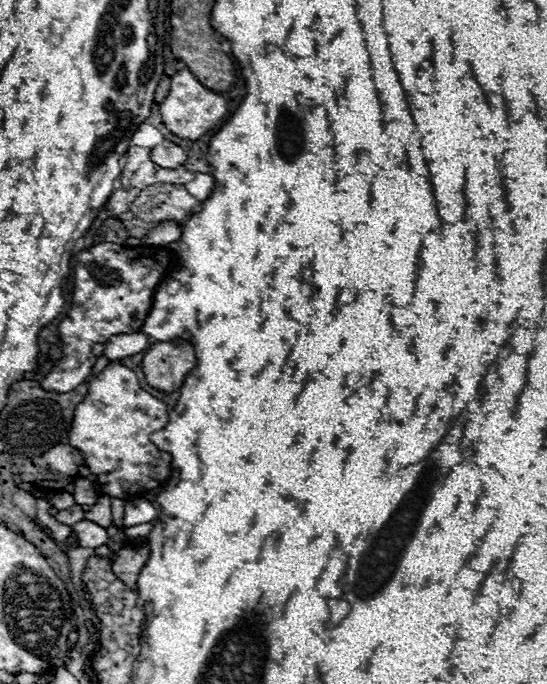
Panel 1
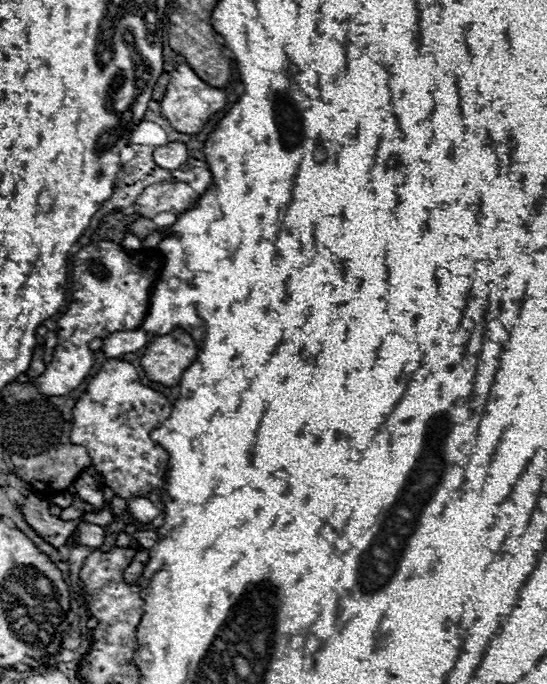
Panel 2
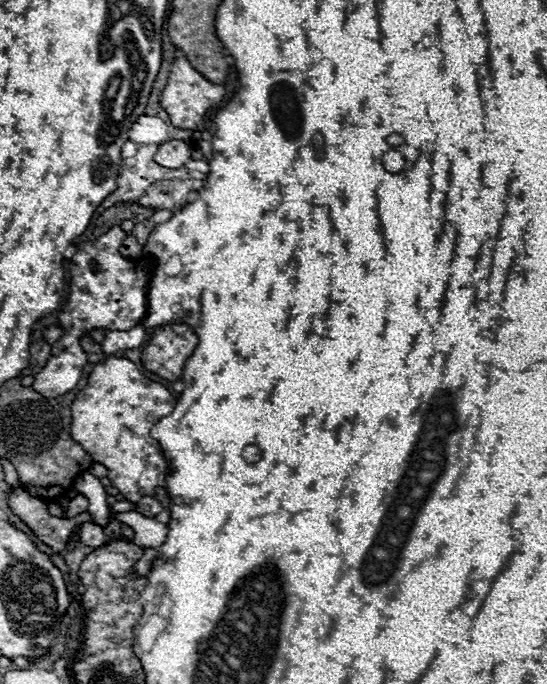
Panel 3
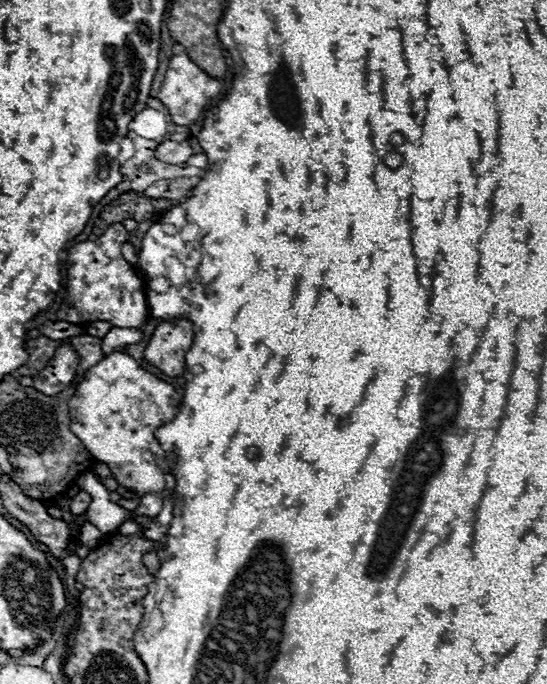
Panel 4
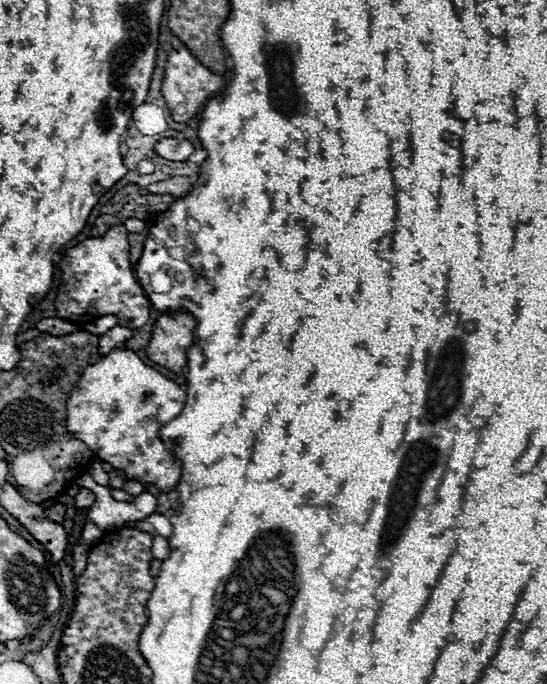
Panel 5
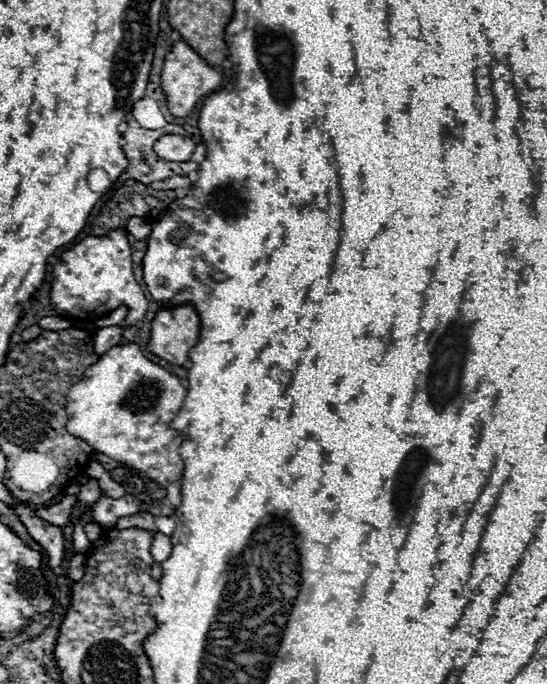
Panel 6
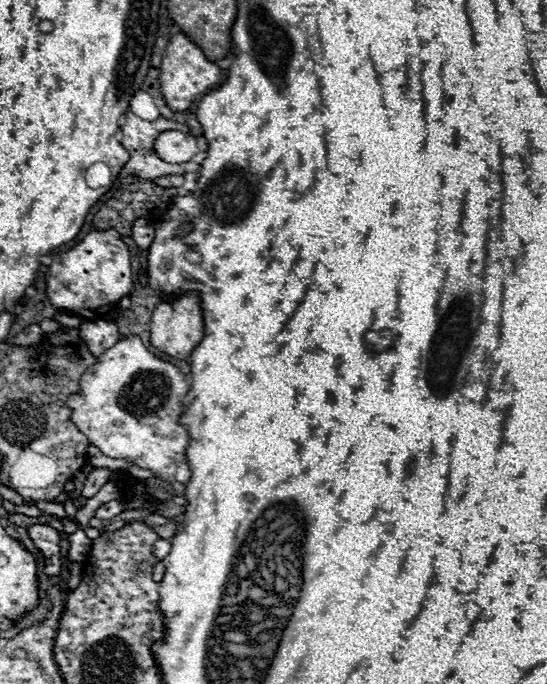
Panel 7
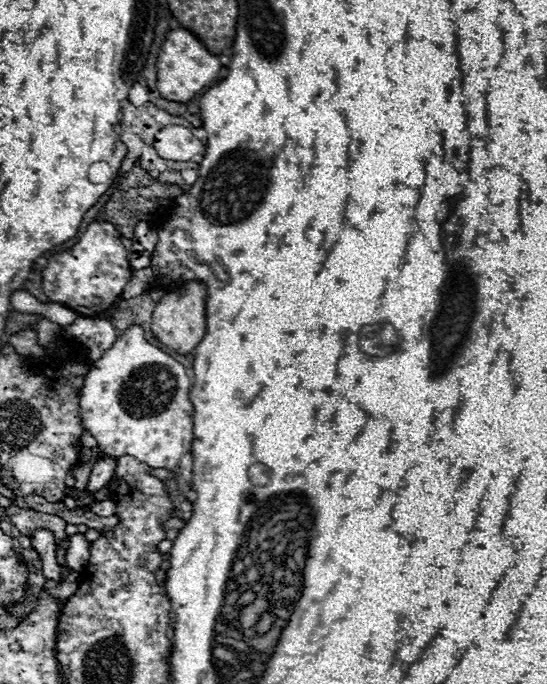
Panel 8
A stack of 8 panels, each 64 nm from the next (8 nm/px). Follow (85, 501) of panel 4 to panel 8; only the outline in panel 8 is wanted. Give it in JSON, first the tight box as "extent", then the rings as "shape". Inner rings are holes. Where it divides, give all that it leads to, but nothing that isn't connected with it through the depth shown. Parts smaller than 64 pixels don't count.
{"extent":[88,454,116,492],"shape":[[[104,454],[102,460],[98,460],[94,466],[92,466],[92,474],[88,478],[88,488],[90,492],[96,492],[100,488],[104,488],[108,484],[108,480],[112,480],[112,472],[116,470],[116,458],[114,456],[108,456]]]}

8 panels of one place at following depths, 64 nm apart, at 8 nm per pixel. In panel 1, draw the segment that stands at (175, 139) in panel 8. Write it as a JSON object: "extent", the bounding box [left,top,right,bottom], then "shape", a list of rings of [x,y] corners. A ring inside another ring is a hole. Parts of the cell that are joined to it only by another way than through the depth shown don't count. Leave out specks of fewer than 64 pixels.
{"extent":[152,140,186,168],"shape":[[[164,140],[160,146],[152,148],[152,162],[158,164],[160,168],[180,168],[184,162],[186,162],[186,152],[182,146],[170,142],[170,140]]]}

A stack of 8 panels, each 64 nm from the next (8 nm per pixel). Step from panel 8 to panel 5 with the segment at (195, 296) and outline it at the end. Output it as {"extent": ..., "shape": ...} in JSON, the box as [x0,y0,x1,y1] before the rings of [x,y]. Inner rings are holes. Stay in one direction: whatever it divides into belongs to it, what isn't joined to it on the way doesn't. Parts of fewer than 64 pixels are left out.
{"extent":[146,312,196,372],"shape":[[[188,312],[160,314],[154,322],[146,356],[156,364],[180,372],[186,366],[186,350],[194,342],[196,318]]]}

